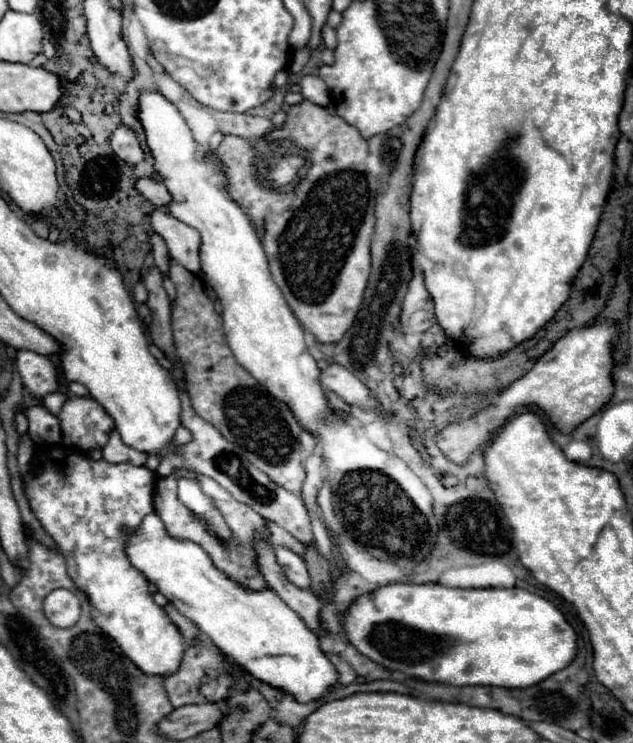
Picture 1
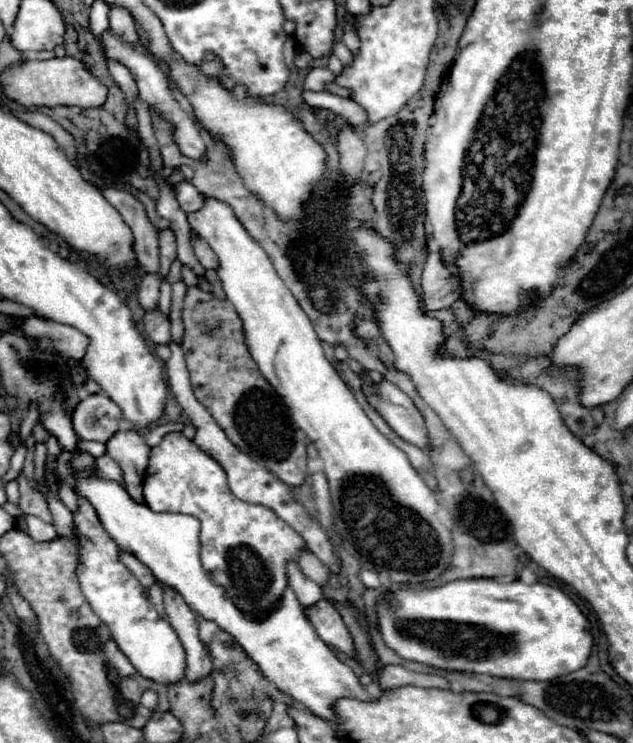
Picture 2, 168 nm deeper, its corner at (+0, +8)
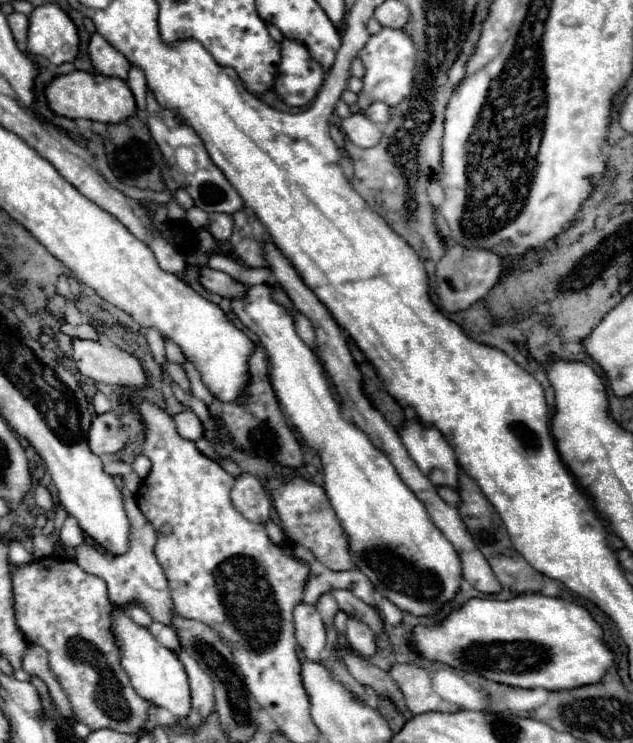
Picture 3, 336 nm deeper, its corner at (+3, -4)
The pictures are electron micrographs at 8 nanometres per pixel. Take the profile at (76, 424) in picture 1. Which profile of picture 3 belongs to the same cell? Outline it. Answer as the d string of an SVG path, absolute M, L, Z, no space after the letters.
M116 412L98 414L92 420L92 428L88 434L88 444L94 454L116 454L128 442L128 434Z

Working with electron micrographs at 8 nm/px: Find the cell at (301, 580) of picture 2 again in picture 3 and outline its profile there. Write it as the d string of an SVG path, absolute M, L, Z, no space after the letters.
M298 604L294 610L296 640L304 652L304 658L310 662L320 662L320 652L326 648L326 628L316 610L310 604Z

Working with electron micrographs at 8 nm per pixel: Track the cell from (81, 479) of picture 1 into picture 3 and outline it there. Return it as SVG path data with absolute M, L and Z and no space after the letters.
M120 608L112 610L112 624L116 628L114 636L122 652L122 664L130 676L134 690L154 706L170 710L174 720L184 720L190 712L190 688L184 666L180 664L178 656L164 648L146 628L134 624L126 612L120 612Z

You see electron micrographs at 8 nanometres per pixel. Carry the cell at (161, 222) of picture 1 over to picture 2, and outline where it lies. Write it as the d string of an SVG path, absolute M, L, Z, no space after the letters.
M195 236L193 240L191 240L191 244L193 244L193 252L195 252L195 256L197 256L197 260L205 266L205 268L217 268L217 256L215 256L215 252L211 250L211 246L201 238L201 236Z

